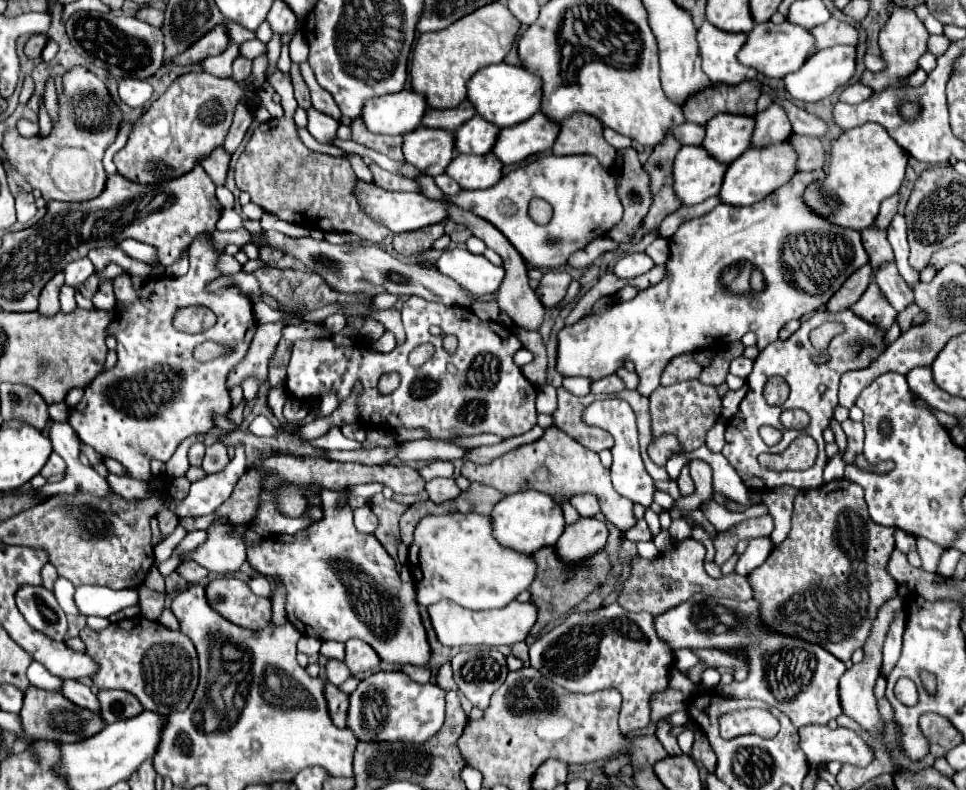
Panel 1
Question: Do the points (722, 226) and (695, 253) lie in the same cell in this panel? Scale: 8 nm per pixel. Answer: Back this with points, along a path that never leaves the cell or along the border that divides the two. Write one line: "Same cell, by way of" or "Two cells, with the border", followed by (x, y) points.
Same cell, by way of (706, 239)

